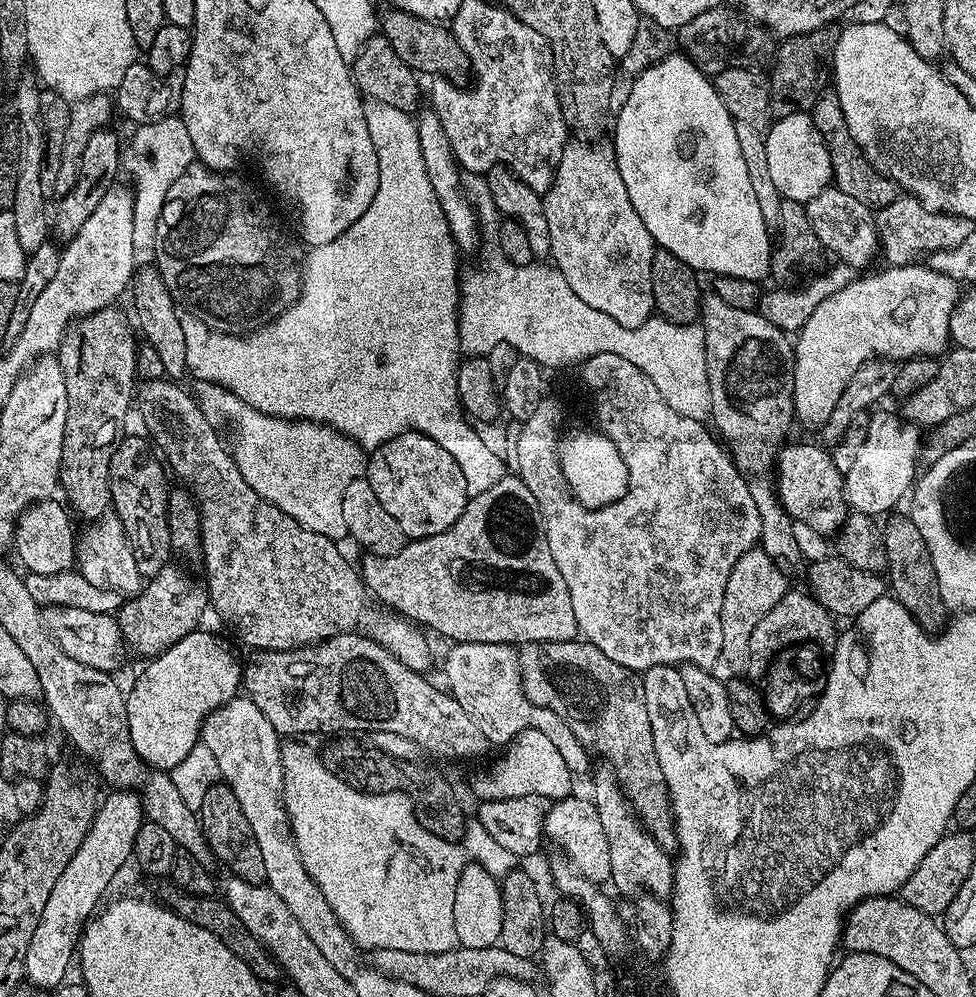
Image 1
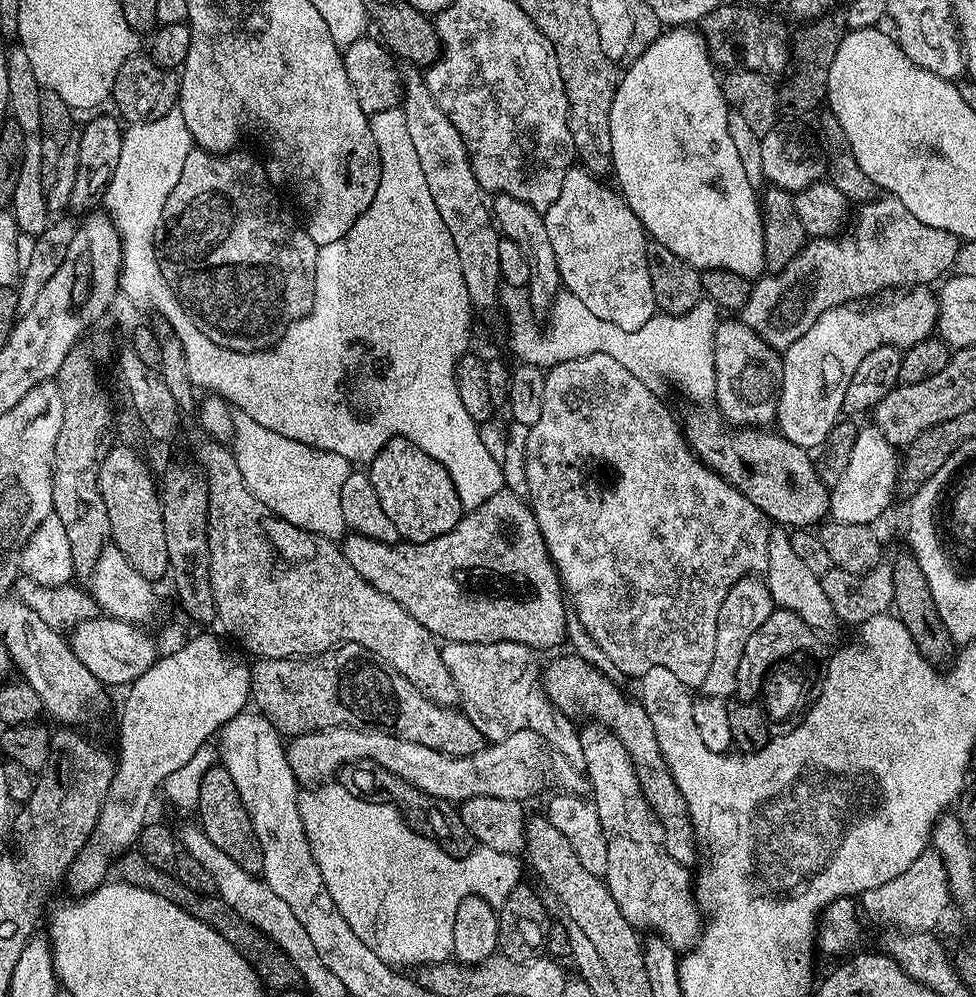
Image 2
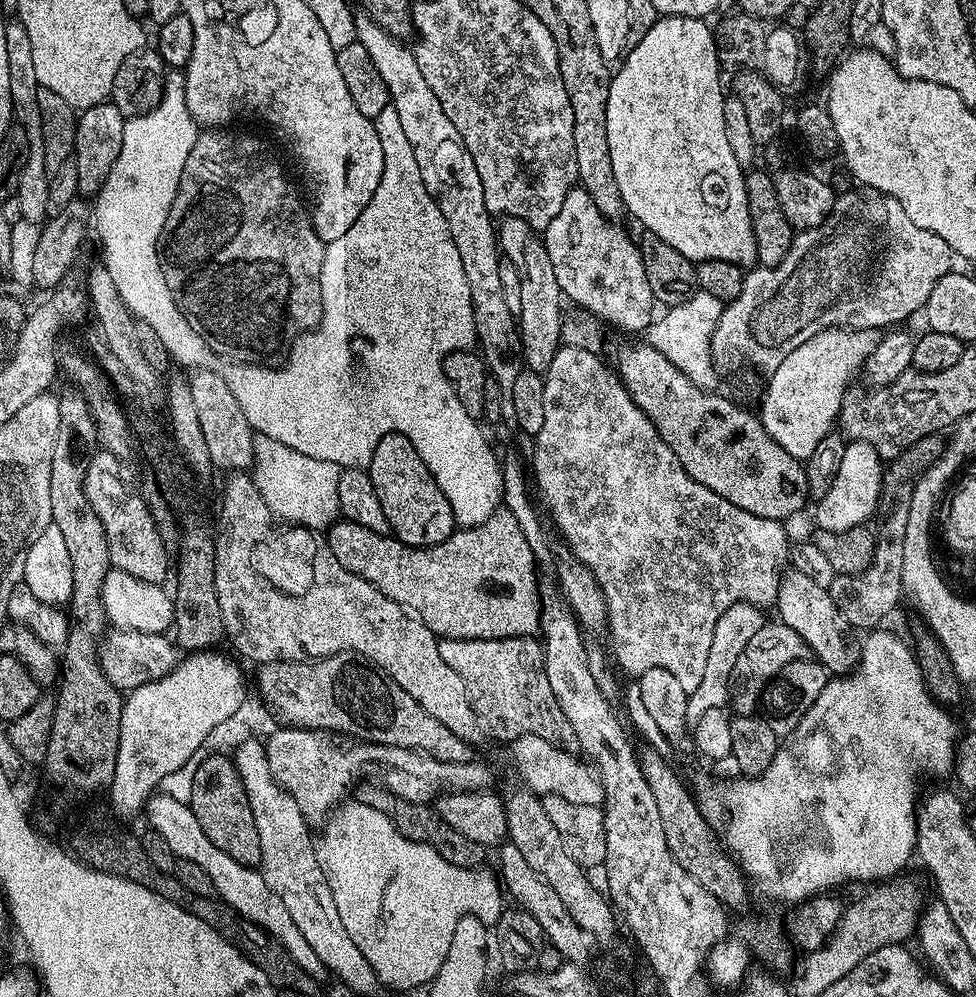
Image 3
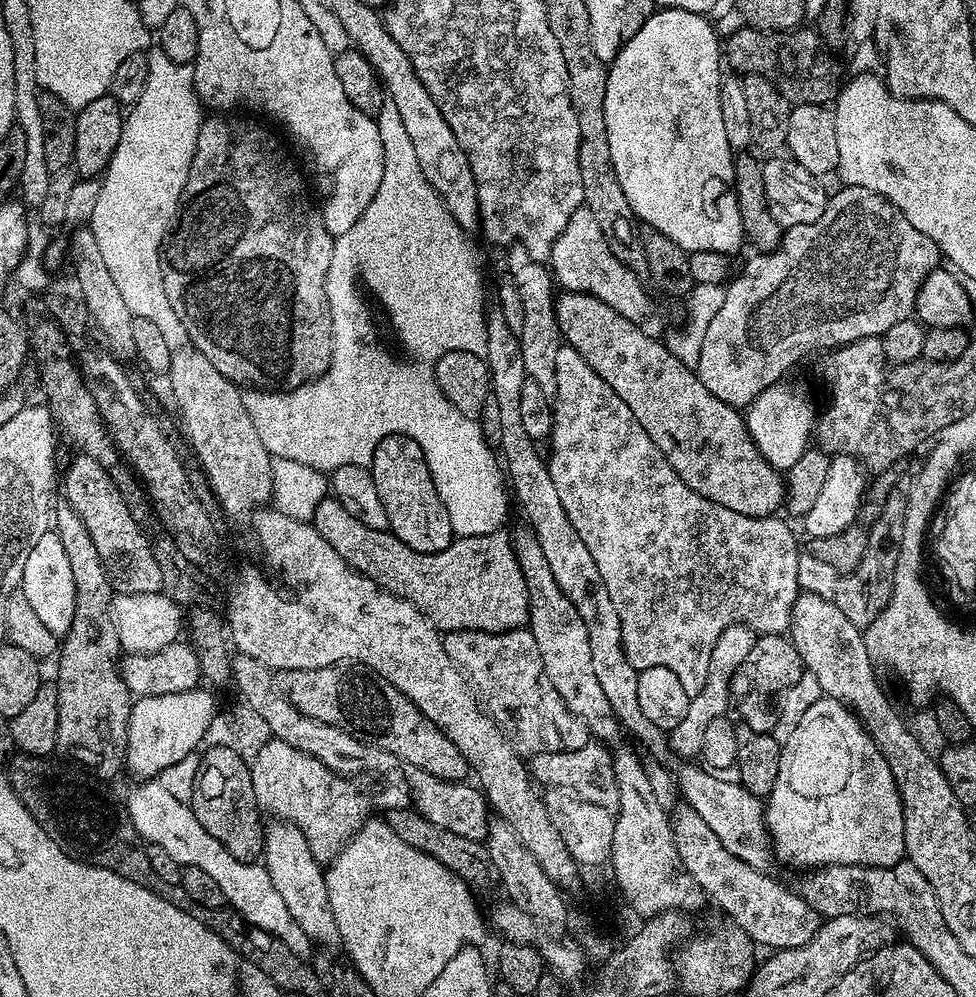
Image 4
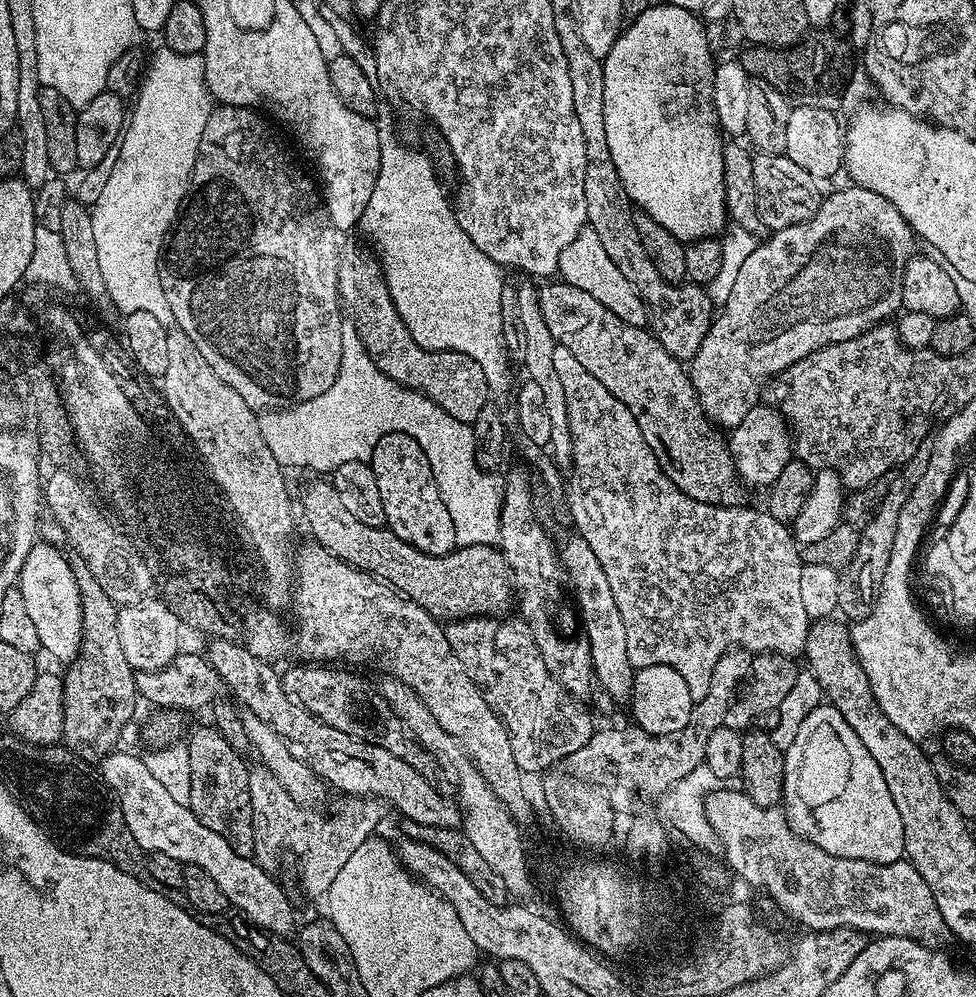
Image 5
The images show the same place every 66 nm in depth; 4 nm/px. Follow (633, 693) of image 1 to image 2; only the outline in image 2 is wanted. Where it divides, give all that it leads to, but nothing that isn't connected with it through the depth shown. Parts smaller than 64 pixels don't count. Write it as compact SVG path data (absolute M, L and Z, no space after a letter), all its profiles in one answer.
M560 656L557 660L550 661L548 668L546 664L543 669L542 679L548 701L559 712L569 718L585 716L585 721L603 724L619 738L626 748L626 754L630 756L642 794L646 802L650 802L662 826L664 845L670 858L685 866L692 866L692 863L695 865L698 860L698 845L690 810L686 806L686 798L682 798L682 790L678 790L678 782L674 782L666 766L666 758L662 758L662 750L658 750L658 738L643 703L636 698L631 700L610 677L603 676L590 661L583 660L580 656Z

